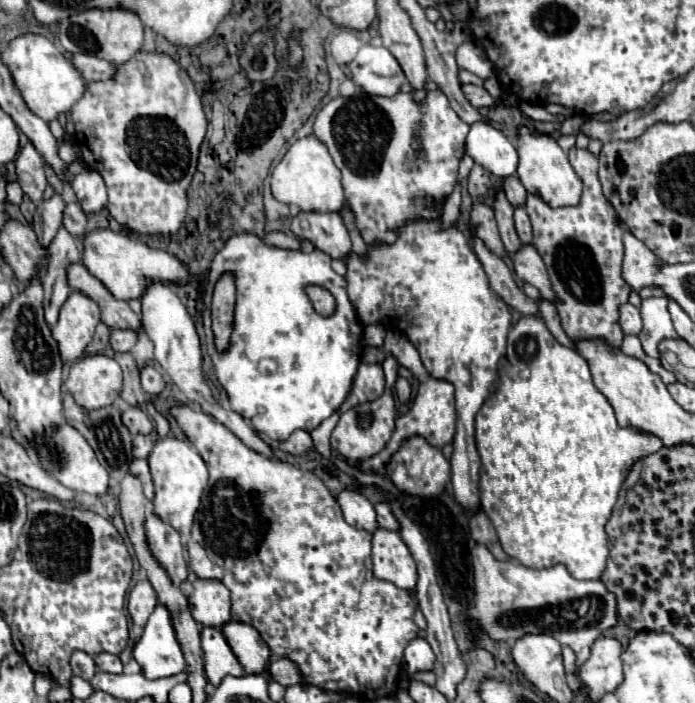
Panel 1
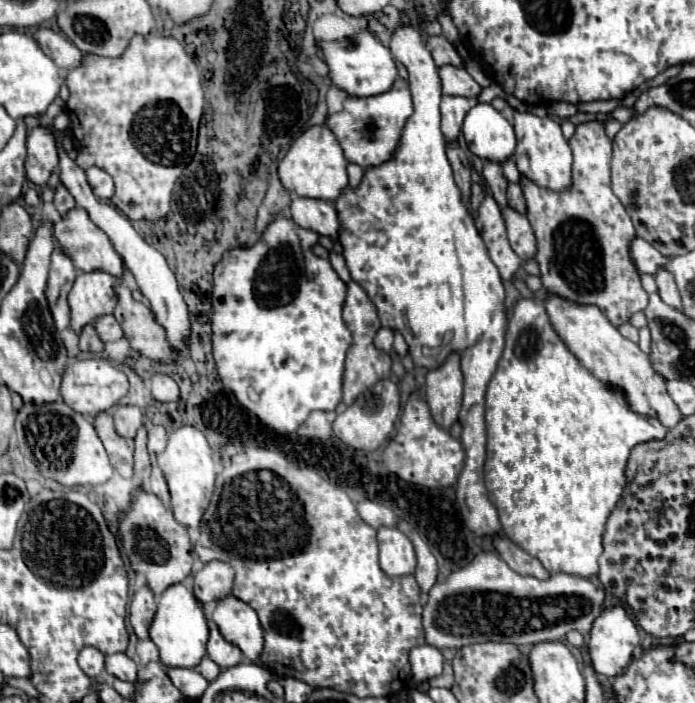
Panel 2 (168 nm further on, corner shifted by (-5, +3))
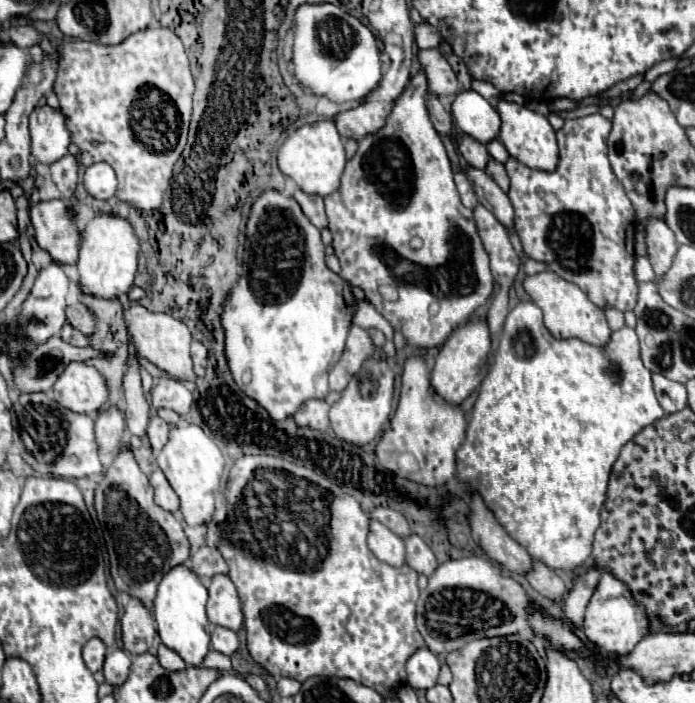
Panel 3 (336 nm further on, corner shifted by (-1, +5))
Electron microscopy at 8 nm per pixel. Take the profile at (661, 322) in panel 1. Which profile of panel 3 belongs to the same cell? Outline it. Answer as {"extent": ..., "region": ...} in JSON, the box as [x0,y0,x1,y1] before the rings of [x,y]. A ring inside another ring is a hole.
{"extent":[456,301,664,571],"region":[[[524,301],[518,303],[506,317],[502,335],[500,335],[500,345],[496,349],[494,361],[478,389],[478,397],[476,403],[472,407],[470,413],[470,423],[466,429],[466,439],[460,445],[460,449],[456,451],[456,477],[458,477],[458,485],[462,491],[474,491],[478,493],[486,507],[494,513],[494,517],[498,519],[498,523],[508,531],[508,535],[518,541],[532,559],[542,561],[544,565],[548,565],[550,569],[564,569],[564,571],[572,571],[576,567],[586,565],[586,561],[590,561],[592,557],[592,541],[594,541],[594,533],[600,525],[600,507],[606,499],[606,487],[608,487],[608,477],[610,477],[610,469],[614,465],[614,461],[620,455],[620,449],[646,425],[658,421],[664,417],[664,411],[654,395],[652,389],[652,379],[650,379],[650,371],[646,371],[646,367],[640,361],[640,347],[638,347],[638,335],[634,329],[630,327],[622,327],[618,331],[614,331],[608,339],[606,345],[596,347],[590,343],[584,343],[580,339],[554,339],[550,335],[550,331],[544,327],[542,321],[542,311],[536,303],[532,301]]]}

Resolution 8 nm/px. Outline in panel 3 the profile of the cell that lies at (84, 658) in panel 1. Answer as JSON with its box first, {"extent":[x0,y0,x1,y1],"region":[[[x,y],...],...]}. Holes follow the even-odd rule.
{"extent":[82,637,108,673],"region":[[[92,637],[92,639],[84,645],[84,653],[82,653],[82,655],[84,655],[84,661],[86,661],[86,665],[90,667],[92,673],[98,671],[98,669],[102,669],[104,659],[106,659],[106,653],[108,653],[108,649],[106,649],[104,641],[98,639],[98,637]]]}

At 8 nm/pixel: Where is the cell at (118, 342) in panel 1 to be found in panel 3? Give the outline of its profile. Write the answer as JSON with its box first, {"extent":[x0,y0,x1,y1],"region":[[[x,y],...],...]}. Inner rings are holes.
{"extent":[66,303,96,335],"region":[[[82,303],[68,305],[66,307],[66,319],[74,329],[82,331],[84,335],[92,335],[94,329],[96,329],[96,321],[94,321],[92,313]]]}

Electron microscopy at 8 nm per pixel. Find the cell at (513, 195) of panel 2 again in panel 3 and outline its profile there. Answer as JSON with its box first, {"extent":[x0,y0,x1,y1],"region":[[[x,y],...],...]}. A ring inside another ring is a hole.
{"extent":[486,159,510,191],"region":[[[488,159],[488,165],[486,165],[486,173],[500,185],[502,191],[508,191],[510,187],[510,181],[508,181],[508,175],[506,175],[506,169],[502,163],[498,163],[496,159]]]}

